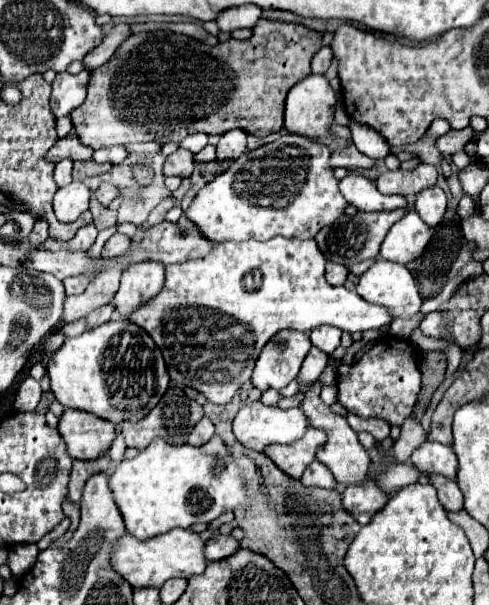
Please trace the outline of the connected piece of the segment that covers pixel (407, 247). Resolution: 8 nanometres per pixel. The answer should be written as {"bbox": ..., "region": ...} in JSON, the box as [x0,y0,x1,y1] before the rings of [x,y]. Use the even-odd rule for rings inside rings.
{"bbox":[379,210,431,264],"region":[[[409,210],[401,220],[397,220],[381,244],[379,256],[389,262],[407,264],[417,258],[427,242],[431,240],[429,226],[419,218],[415,210]]]}

